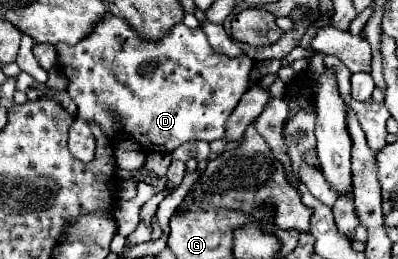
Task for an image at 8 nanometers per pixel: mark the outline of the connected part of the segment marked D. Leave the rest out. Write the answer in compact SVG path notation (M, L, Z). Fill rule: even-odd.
M108 16L106 20L102 20L100 24L96 24L94 32L84 38L82 42L78 42L76 46L68 46L64 42L56 44L56 56L58 56L58 62L62 64L62 72L64 76L68 78L68 94L74 98L76 106L78 106L78 116L72 124L72 130L70 130L70 138L68 138L68 148L70 152L82 160L82 162L90 162L94 158L94 134L92 134L92 126L98 126L104 134L108 136L130 136L132 140L136 140L144 150L152 150L152 152L174 152L178 146L182 146L184 142L188 140L206 140L206 142L212 142L212 140L218 140L218 138L224 138L224 126L226 126L226 120L228 116L232 114L232 110L236 108L238 100L242 98L242 94L248 90L248 74L250 74L250 68L254 64L252 58L248 58L246 54L244 56L238 56L238 58L228 58L224 54L218 54L214 56L214 50L210 48L208 40L206 40L206 34L200 30L200 28L188 28L184 26L182 22L174 24L170 34L160 38L160 40L144 40L140 36L136 36L136 32L132 32L130 24L124 20L124 18L118 18L118 16Z

